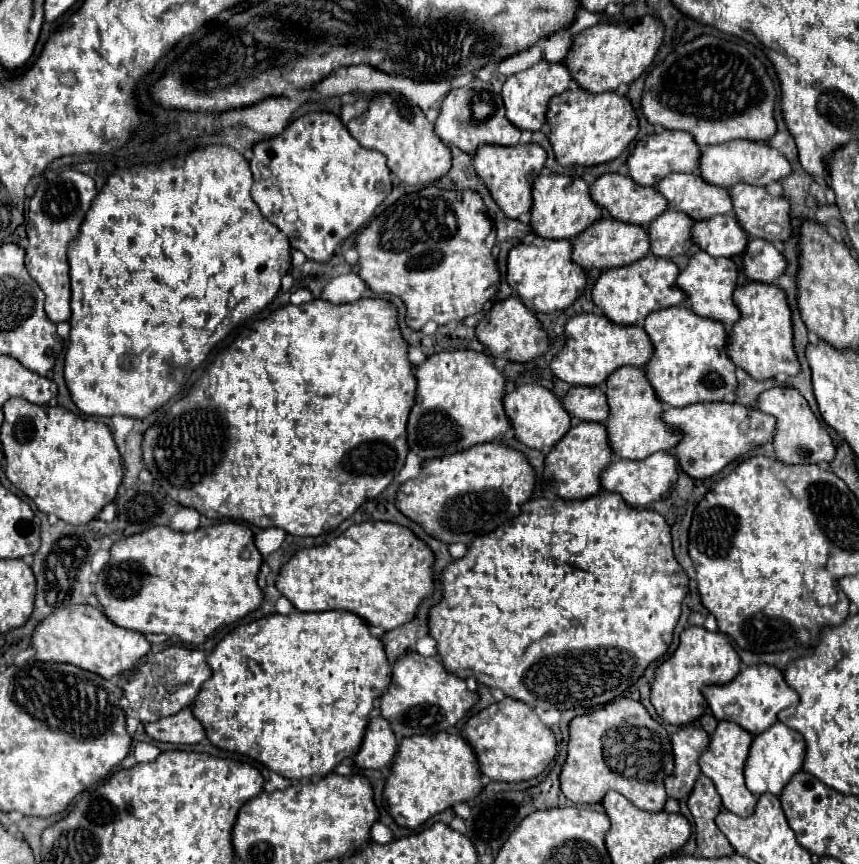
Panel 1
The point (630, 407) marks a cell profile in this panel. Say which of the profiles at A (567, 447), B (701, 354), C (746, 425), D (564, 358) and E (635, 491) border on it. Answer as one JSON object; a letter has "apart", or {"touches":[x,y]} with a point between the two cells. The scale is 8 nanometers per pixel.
{"A":{"touches":[608,440]},"B":{"touches":[652,388]},"C":{"touches":[670,427]},"D":{"touches":[620,367]},"E":{"touches":[644,458]}}

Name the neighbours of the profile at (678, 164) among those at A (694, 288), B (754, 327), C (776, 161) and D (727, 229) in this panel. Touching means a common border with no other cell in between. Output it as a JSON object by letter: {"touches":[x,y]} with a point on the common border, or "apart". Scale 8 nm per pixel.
{"A":"apart","B":"apart","C":{"touches":[698,160]},"D":"apart"}

